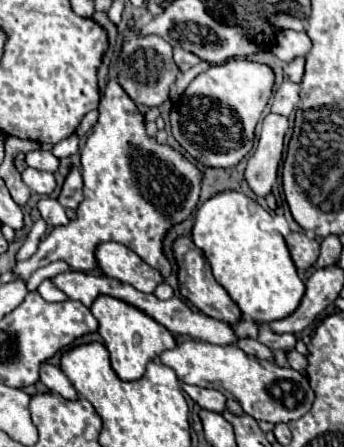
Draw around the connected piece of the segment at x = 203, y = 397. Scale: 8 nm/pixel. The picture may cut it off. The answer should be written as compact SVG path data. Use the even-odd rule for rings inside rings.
M181 385L183 391L195 401L199 403L203 409L207 411L215 411L215 413L223 413L225 411L225 395L213 389L203 389L203 387L195 387L195 385Z

